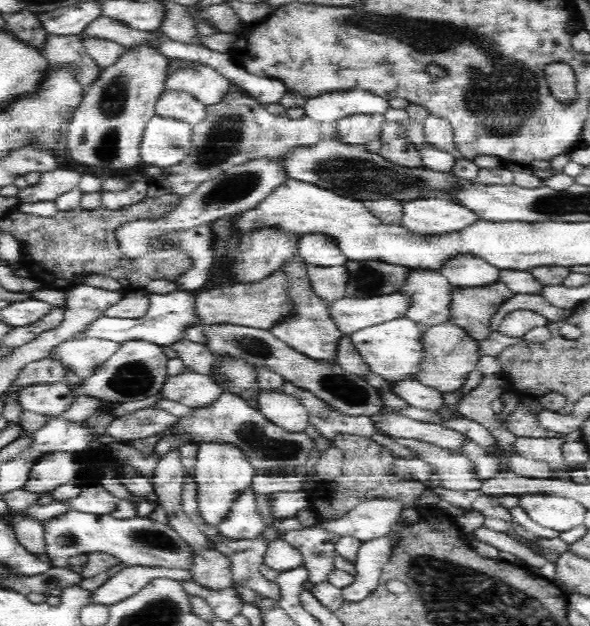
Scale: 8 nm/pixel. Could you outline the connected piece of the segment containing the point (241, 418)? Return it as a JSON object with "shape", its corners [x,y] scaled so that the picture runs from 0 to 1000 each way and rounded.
{"shape":[[[376,628],[366,642],[351,650],[334,652],[329,661],[307,668],[302,674],[305,682],[315,684],[315,696],[285,698],[266,709],[264,722],[271,727],[303,722],[305,740],[308,740],[308,762],[314,770],[327,760],[329,746],[332,744],[334,722],[339,711],[366,708],[393,711],[410,724],[417,738],[424,740],[424,748],[431,749],[431,760],[451,762],[500,762],[505,752],[512,751],[519,738],[519,728],[529,716],[529,703],[519,693],[490,693],[466,681],[444,658],[419,652],[410,637],[397,634],[386,628]]]}

